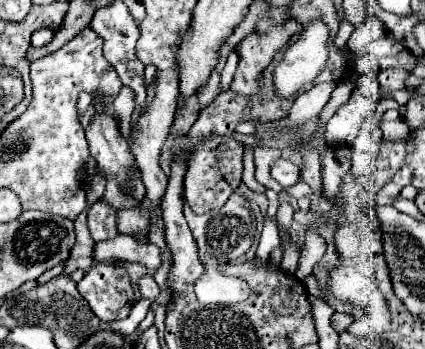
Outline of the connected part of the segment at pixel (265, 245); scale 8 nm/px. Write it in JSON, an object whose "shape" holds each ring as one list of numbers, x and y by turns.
{"shape":[[271,199,266,218,264,219,264,227,262,229,262,235,260,235,258,251,256,251,256,257,260,261,266,261,268,255,270,255,270,251,280,245,280,241,278,241,278,227,276,227,276,221,274,221,274,215,276,215,278,206,278,200]]}

